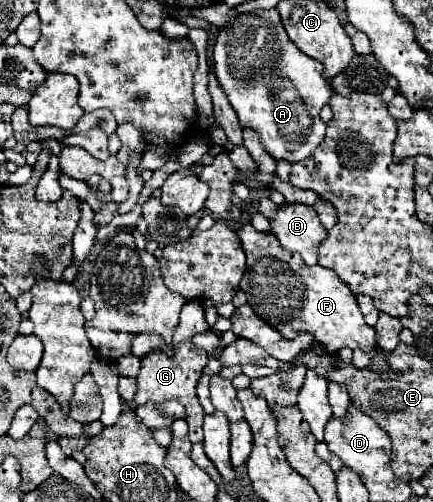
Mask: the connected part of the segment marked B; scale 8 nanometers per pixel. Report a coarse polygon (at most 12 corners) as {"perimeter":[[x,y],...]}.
{"perimeter":[[282,204],[270,232],[282,248],[316,264],[324,226],[312,206]]}

